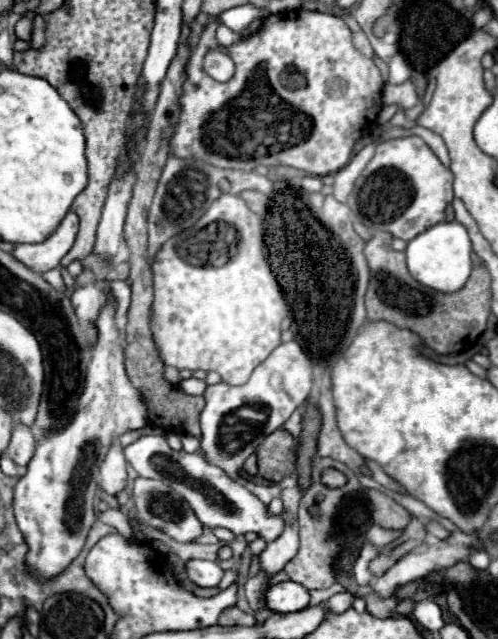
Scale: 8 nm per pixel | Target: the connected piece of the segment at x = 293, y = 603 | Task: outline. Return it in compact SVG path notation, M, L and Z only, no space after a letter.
M295 581L271 585L267 591L267 607L273 609L275 613L301 611L307 605L309 605L309 591Z

